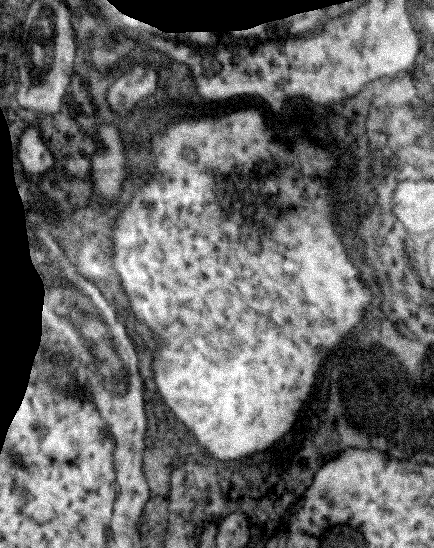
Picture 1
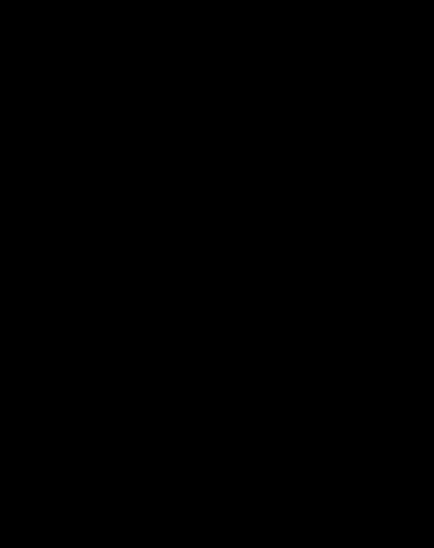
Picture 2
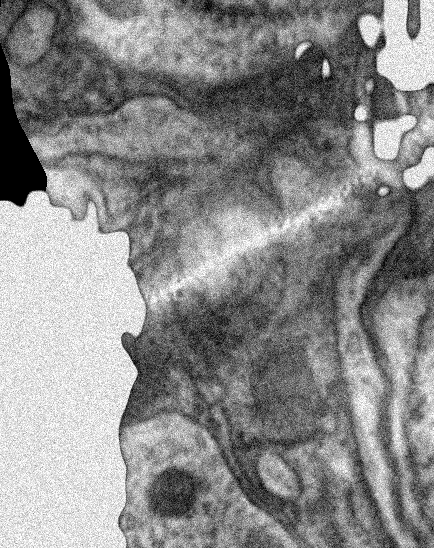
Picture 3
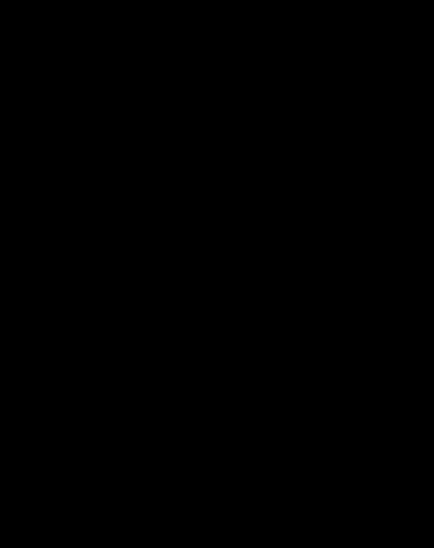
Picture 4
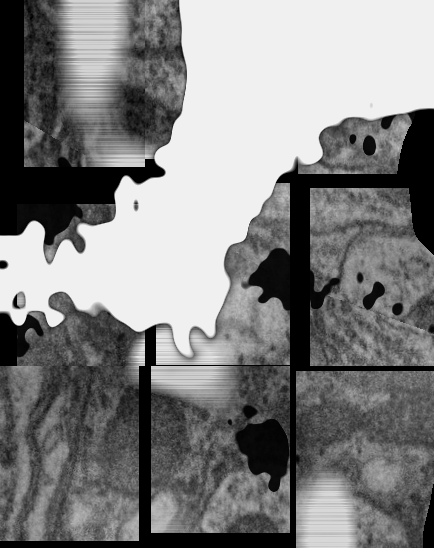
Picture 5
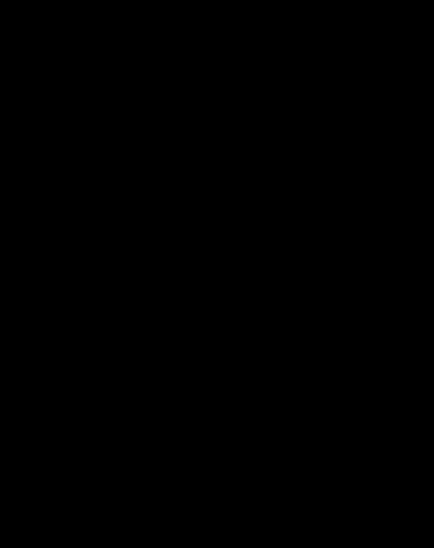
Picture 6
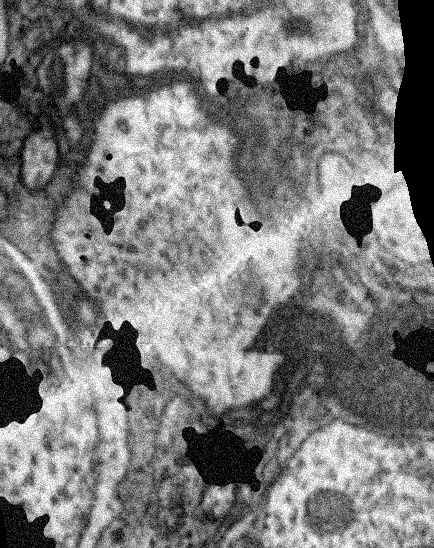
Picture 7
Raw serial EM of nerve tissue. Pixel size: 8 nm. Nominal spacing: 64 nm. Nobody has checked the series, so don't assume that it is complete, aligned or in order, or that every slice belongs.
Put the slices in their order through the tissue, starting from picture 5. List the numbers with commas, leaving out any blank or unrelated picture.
5, 3, 7, 1

